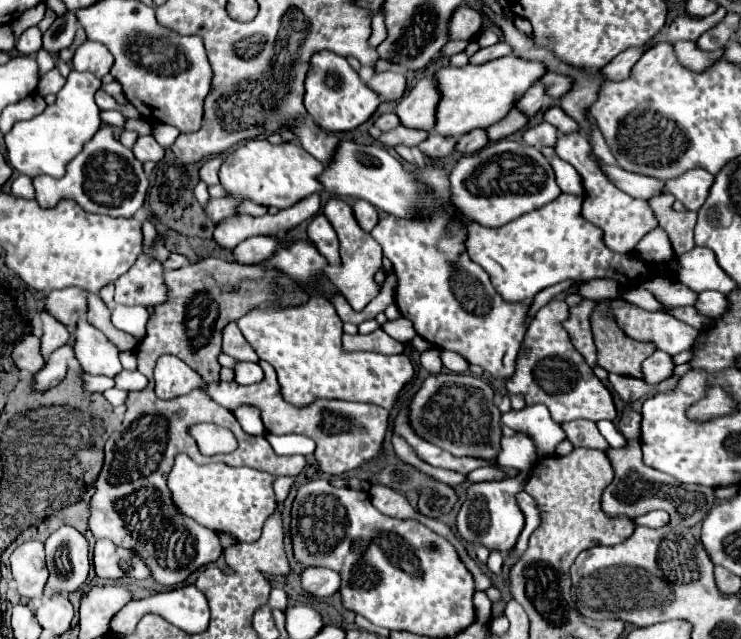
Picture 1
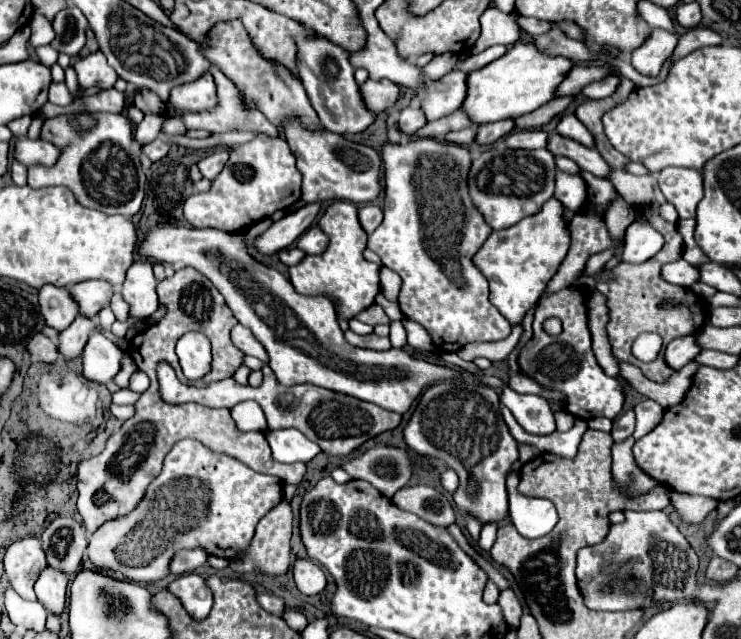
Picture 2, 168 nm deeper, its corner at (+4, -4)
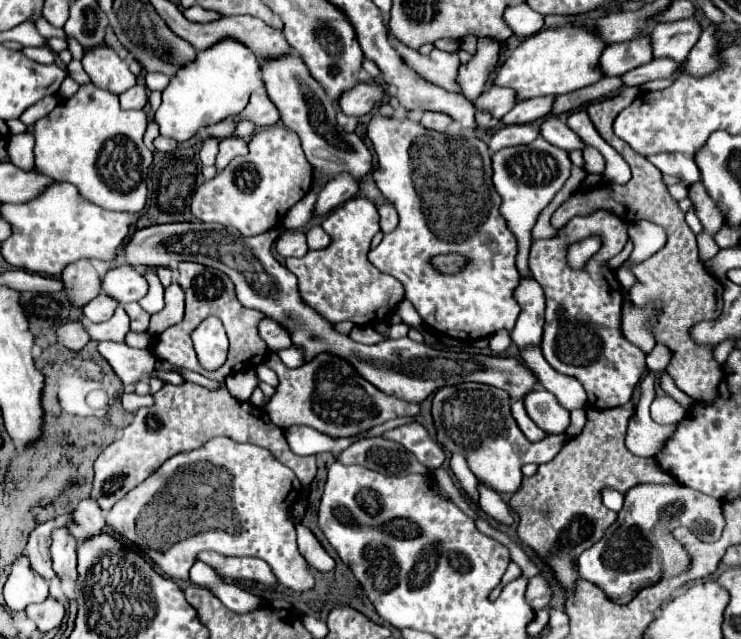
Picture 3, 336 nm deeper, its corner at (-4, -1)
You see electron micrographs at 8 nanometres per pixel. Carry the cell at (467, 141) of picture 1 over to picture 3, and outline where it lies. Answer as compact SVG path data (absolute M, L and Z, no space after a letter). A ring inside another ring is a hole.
M552 95L552 99L526 99L526 103L518 103L502 121L506 125L514 125L514 123L534 123L534 121L550 115L550 107L552 107L554 99L556 99L554 95Z

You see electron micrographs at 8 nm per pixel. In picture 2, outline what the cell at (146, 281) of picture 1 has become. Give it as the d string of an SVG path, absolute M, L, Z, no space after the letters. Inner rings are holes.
M118 290L112 294L110 308L112 308L112 312L114 312L114 316L116 316L118 320L126 320L126 316L128 316L128 312L130 312L130 306L128 306L128 302L122 298L122 294L120 294Z

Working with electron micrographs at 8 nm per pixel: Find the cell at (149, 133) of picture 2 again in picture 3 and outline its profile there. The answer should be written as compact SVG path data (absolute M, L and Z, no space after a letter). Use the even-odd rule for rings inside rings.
M222 39L214 43L214 47L198 51L196 59L192 63L186 63L182 69L178 69L178 75L174 75L168 83L168 87L162 91L162 105L156 111L156 121L160 125L160 133L166 137L172 137L176 141L188 141L198 133L200 127L208 127L214 123L224 121L226 117L234 117L240 111L244 111L246 103L250 101L250 95L254 91L264 89L260 65L256 55L236 39Z

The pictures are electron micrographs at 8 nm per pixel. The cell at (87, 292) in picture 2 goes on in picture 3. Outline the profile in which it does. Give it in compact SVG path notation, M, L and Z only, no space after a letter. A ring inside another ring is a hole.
M114 267L102 277L104 291L120 305L140 301L148 293L148 281L134 267Z

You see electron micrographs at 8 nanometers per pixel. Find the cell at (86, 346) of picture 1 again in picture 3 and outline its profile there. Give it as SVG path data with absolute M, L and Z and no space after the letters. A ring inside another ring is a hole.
M102 341L98 345L98 351L124 383L134 385L140 379L150 377L154 371L156 359L148 349L132 349L126 343Z

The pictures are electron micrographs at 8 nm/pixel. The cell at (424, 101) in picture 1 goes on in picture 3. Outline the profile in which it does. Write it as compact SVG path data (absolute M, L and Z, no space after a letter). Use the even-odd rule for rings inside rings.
M490 37L478 39L478 49L472 55L472 59L466 65L460 65L458 85L468 99L474 101L484 91L484 83L488 81L490 73L498 63L498 51L500 51L498 41Z

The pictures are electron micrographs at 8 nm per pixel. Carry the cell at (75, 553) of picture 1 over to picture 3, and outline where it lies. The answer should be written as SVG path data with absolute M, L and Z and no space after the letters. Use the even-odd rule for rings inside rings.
M92 497L82 499L78 503L78 507L74 509L74 519L68 523L70 533L78 541L84 541L86 537L92 537L92 535L100 533L104 527L106 527L104 511L98 507L98 503Z

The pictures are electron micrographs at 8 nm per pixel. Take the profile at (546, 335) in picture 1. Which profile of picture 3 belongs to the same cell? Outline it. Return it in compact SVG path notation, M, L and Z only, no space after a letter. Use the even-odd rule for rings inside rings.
M598 211L588 217L570 219L552 239L532 241L530 247L530 271L546 297L542 353L558 373L576 377L584 385L588 405L594 409L628 403L636 383L646 373L646 353L630 343L620 329L622 287L608 267L608 261L624 249L626 241L626 223L608 211ZM586 237L600 237L602 247L582 269L572 269L566 261L568 249Z

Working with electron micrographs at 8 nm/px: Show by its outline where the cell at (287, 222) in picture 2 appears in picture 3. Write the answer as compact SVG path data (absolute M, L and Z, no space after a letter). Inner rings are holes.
M346 173L336 175L336 179L330 179L326 187L322 187L314 215L326 215L334 207L352 199L358 193L358 189L360 189L360 183L354 179L354 175L346 175Z

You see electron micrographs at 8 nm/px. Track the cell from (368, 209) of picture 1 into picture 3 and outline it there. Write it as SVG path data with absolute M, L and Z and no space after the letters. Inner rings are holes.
M382 205L378 207L378 213L380 213L380 227L384 233L390 233L396 229L398 225L398 213L392 205Z

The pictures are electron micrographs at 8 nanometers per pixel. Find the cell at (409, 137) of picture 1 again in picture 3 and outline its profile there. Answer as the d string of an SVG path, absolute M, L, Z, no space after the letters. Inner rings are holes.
M492 87L474 101L478 109L490 111L496 119L502 119L516 103L518 99L514 99L514 91L506 91L506 87Z

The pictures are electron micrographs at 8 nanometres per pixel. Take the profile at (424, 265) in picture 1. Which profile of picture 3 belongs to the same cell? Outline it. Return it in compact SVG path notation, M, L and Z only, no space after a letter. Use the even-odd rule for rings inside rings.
M374 115L368 123L368 139L378 155L378 167L372 177L382 195L392 201L400 215L400 223L392 233L386 233L382 243L368 253L372 265L382 273L388 273L402 281L406 299L418 309L428 327L440 335L452 337L452 333L464 335L464 339L476 341L490 337L500 329L514 329L520 315L520 307L514 299L514 289L520 283L516 269L518 241L506 227L506 219L500 213L500 195L492 185L492 161L488 145L478 137L454 139L444 133L426 131L412 117L382 117ZM440 253L462 253L470 257L468 269L456 275L442 275L430 267L430 257Z

